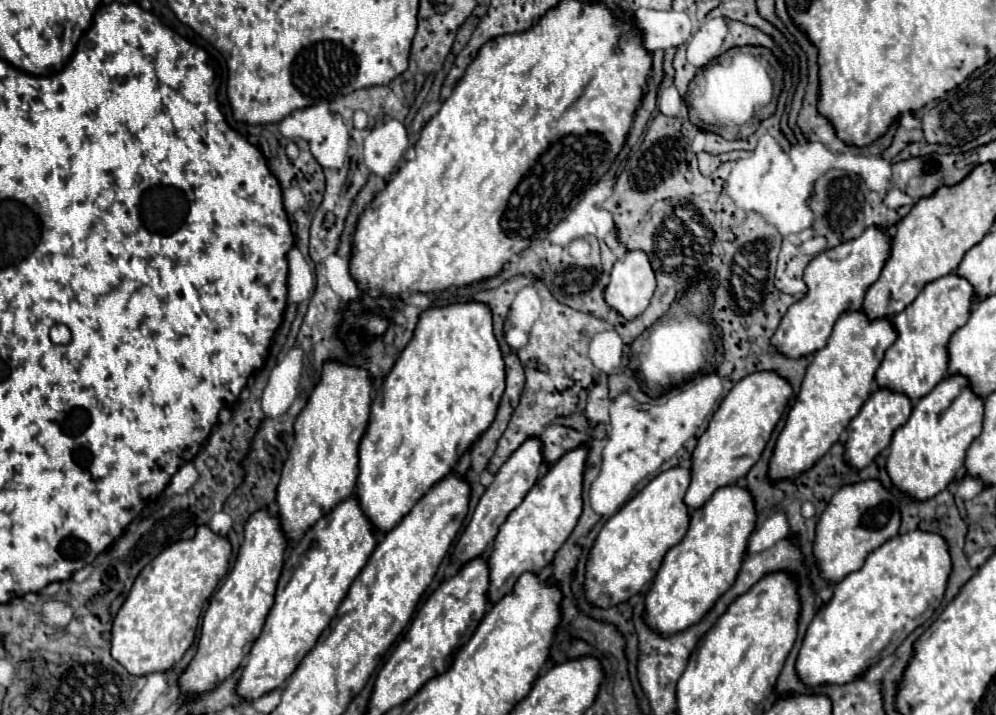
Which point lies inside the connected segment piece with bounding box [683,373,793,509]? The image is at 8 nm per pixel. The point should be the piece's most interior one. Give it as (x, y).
(739, 430)

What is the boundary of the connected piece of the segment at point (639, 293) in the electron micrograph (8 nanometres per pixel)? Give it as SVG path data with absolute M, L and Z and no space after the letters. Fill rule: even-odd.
M627 251L611 269L605 301L623 319L635 319L647 309L655 283L655 273L647 255L643 251Z

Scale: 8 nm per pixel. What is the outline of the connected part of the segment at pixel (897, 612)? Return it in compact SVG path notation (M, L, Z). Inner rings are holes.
M911 531L905 535L897 535L889 541L885 541L879 549L869 553L865 565L849 573L843 581L835 585L831 601L827 601L811 621L805 639L801 643L795 671L797 677L807 687L819 687L819 685L837 685L837 683L849 683L849 679L857 679L857 675L863 675L871 665L871 659L875 659L891 641L891 637L897 631L911 631L919 625L919 619L931 617L943 599L945 583L951 573L951 557L949 547L941 535L929 535L923 531Z

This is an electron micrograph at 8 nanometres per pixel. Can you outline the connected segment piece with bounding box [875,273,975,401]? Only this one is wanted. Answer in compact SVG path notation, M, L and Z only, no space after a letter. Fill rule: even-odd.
M949 273L929 285L917 295L917 299L899 315L893 315L889 323L897 331L897 341L887 349L881 367L875 373L879 387L909 395L911 401L925 397L947 375L947 343L949 337L967 323L971 305L975 301L973 287Z

